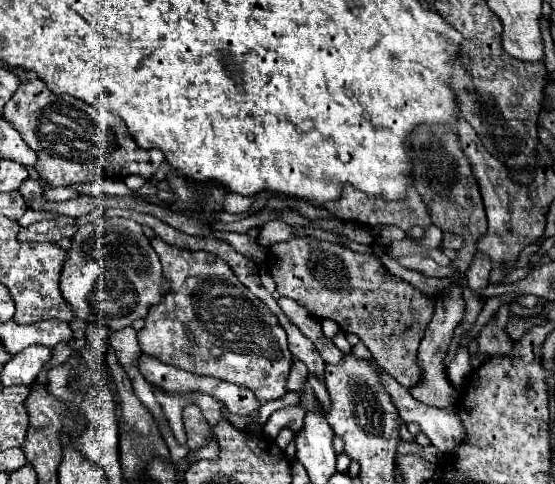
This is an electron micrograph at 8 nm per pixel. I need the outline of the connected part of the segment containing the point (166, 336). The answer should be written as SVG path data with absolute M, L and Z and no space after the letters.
M152 237L150 243L162 261L164 277L170 281L170 291L158 305L150 307L144 319L146 325L142 331L138 331L142 353L196 375L212 375L222 381L242 385L256 395L258 403L270 403L286 395L286 381L294 357L288 349L286 331L278 323L278 317L266 307L266 303L262 303L262 299L250 293L246 285L234 277L234 271L230 271L230 265L224 259L218 259L206 251L186 251L168 245L158 237Z

